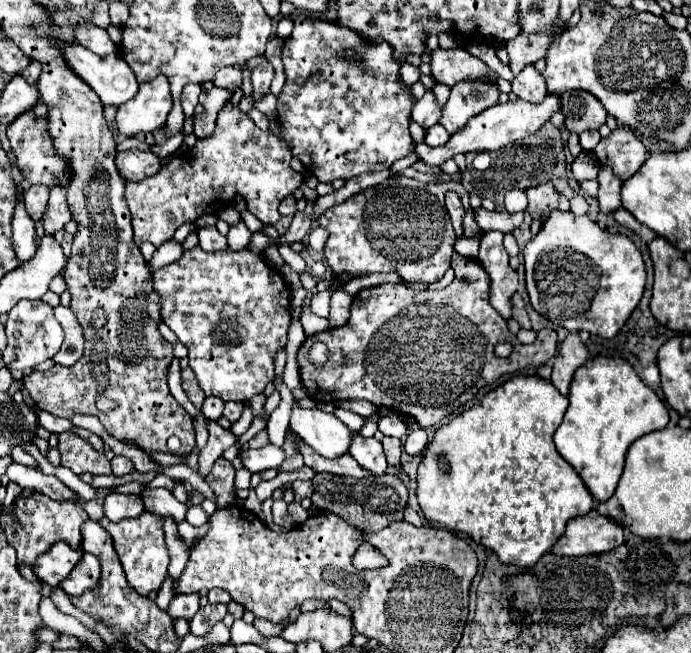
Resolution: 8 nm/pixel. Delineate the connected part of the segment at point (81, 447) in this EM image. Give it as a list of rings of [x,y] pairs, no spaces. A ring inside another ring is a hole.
[[[63,432],[59,436],[57,448],[61,452],[61,465],[71,469],[76,475],[81,472],[111,474],[111,465],[105,454],[98,453],[89,442],[71,432]]]

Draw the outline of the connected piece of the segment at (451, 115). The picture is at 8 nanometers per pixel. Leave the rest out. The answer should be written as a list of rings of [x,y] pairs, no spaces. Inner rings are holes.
[[[465,82],[451,88],[451,96],[443,108],[439,124],[445,126],[449,134],[465,128],[469,118],[481,114],[485,108],[497,104],[499,88],[495,82]]]

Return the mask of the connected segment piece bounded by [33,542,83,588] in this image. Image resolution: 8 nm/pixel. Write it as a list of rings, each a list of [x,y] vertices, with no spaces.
[[[57,542],[49,548],[49,552],[41,554],[35,564],[33,564],[33,572],[37,574],[37,578],[49,586],[57,586],[63,578],[69,576],[69,572],[75,568],[75,564],[81,560],[81,550],[69,548],[69,544],[65,542]]]

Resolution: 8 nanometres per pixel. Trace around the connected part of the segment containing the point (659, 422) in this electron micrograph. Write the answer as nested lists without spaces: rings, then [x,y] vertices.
[[[591,358],[577,368],[569,390],[569,408],[553,434],[557,452],[575,468],[597,502],[613,496],[623,472],[627,448],[647,432],[665,428],[669,410],[621,358]]]

